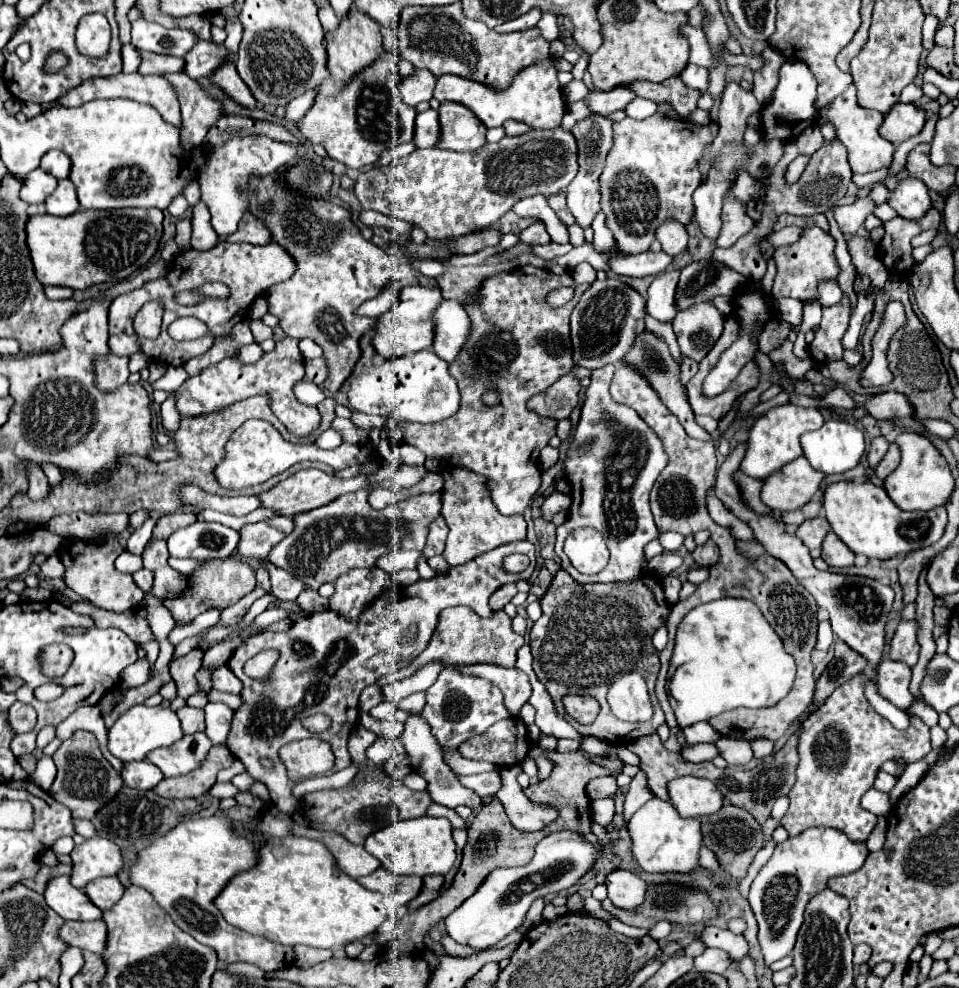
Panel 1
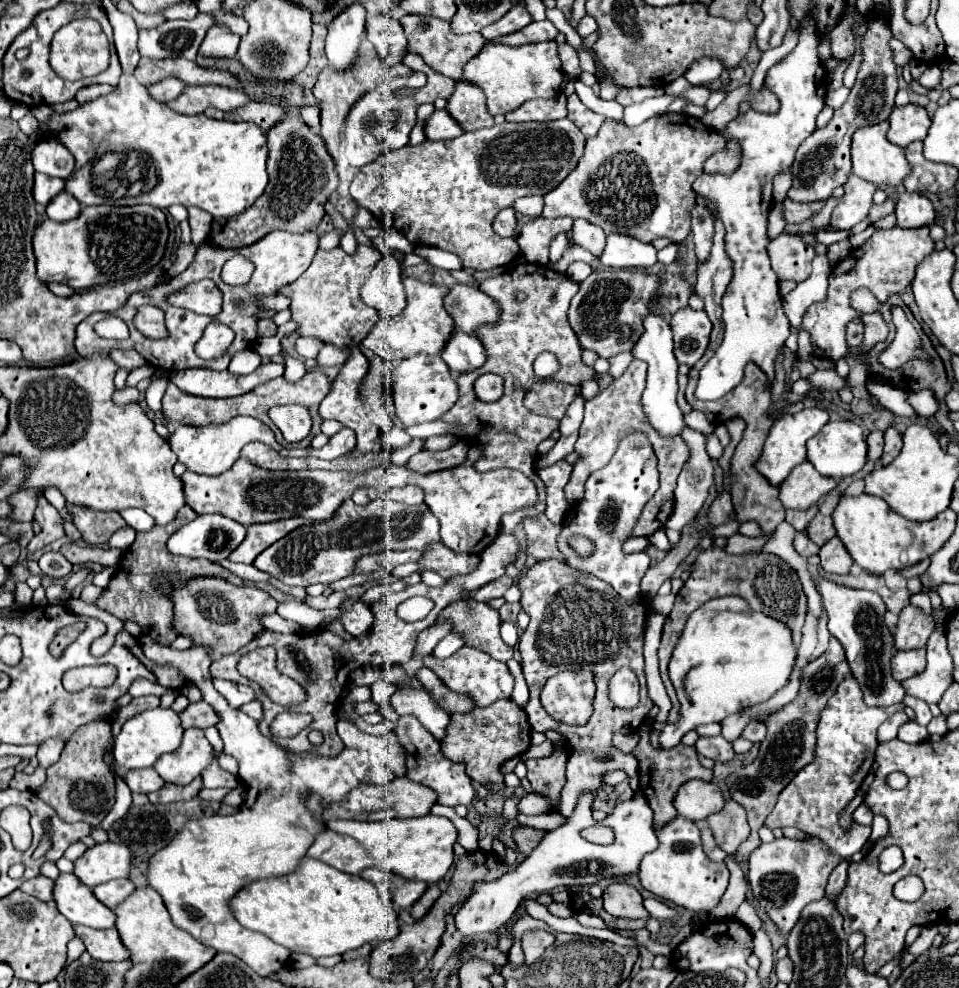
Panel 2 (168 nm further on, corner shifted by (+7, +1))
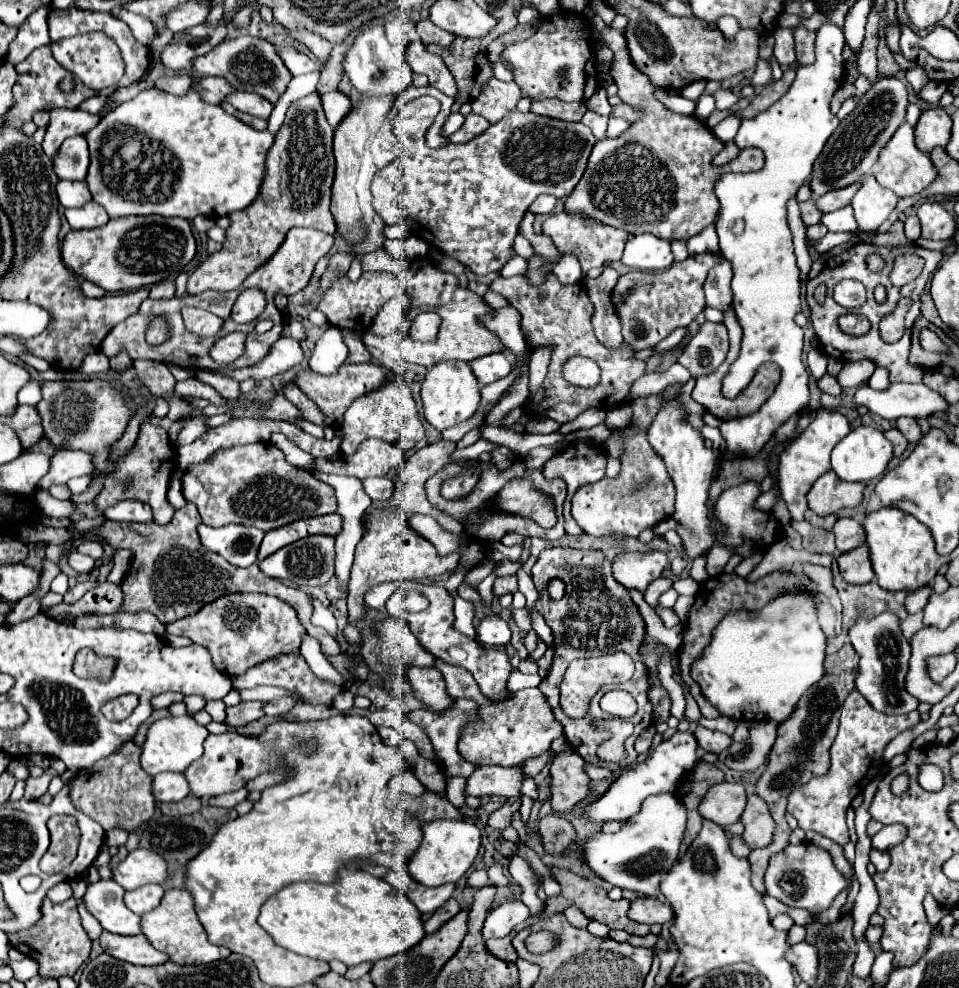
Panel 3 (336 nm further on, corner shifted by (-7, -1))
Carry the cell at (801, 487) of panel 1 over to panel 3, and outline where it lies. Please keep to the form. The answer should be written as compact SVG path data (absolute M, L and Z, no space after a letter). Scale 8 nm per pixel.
M832 470L816 480L808 492L808 506L820 516L836 514L842 508L856 508L862 502L866 484L842 482Z

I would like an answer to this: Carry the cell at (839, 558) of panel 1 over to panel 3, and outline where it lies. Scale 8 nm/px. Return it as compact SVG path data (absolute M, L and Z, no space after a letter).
M858 546L850 552L838 556L840 574L848 584L866 584L874 578L874 570L870 564L870 552L866 546Z

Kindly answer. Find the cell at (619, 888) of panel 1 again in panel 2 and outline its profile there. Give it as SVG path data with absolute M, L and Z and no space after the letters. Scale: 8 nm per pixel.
M616 882L604 890L604 910L616 918L648 918L650 914L642 906L642 894L626 884Z

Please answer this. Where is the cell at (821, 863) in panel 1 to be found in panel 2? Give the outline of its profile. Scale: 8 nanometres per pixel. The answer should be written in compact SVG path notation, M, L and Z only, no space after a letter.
M808 836L806 840L778 838L770 844L758 846L750 854L750 890L758 902L758 908L774 922L780 936L788 936L808 902L820 900L824 896L828 876L842 860L842 856L830 850L816 836Z

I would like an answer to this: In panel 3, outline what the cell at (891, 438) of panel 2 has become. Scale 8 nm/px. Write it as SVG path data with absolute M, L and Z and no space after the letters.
M898 418L898 420L896 420L896 426L898 426L898 430L908 438L908 442L918 442L920 436L922 436L916 418Z

